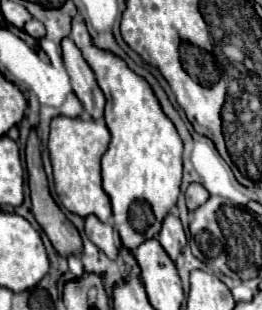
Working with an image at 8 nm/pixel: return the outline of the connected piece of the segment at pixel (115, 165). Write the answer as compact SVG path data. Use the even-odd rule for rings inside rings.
M73 20L71 38L81 48L99 88L107 98L105 122L111 132L111 144L101 162L103 190L111 198L115 230L121 246L133 252L145 240L157 238L163 218L177 204L183 172L183 142L173 122L163 114L147 82L133 74L119 56L95 48L83 22ZM145 202L149 206L145 206Z

